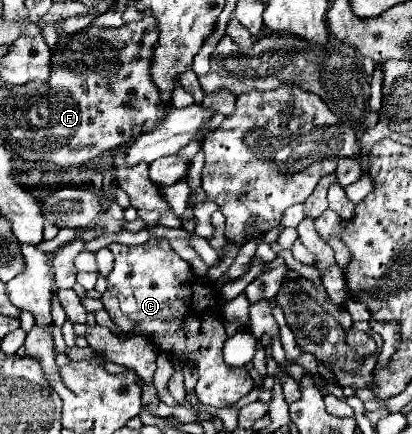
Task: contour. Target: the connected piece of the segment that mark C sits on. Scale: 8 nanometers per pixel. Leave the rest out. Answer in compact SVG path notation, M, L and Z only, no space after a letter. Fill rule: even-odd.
M150 238L140 246L124 246L114 242L108 248L114 254L114 270L108 274L108 290L100 300L110 318L124 332L138 326L142 334L150 336L158 350L174 352L178 362L184 362L184 366L194 366L198 370L196 396L202 404L224 408L246 396L252 390L248 370L226 366L222 360L226 332L224 324L216 322L222 318L216 288L210 286L206 278L192 274L190 264L170 248L168 240Z

